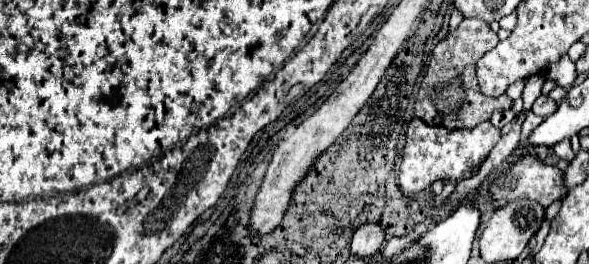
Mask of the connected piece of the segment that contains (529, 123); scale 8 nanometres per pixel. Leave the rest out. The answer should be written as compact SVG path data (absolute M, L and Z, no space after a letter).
M529 112L527 114L527 118L525 118L525 122L523 122L523 130L521 130L521 142L525 142L527 138L529 138L529 134L539 126L543 122L543 118L541 116L537 116L537 114L533 114L533 112Z

